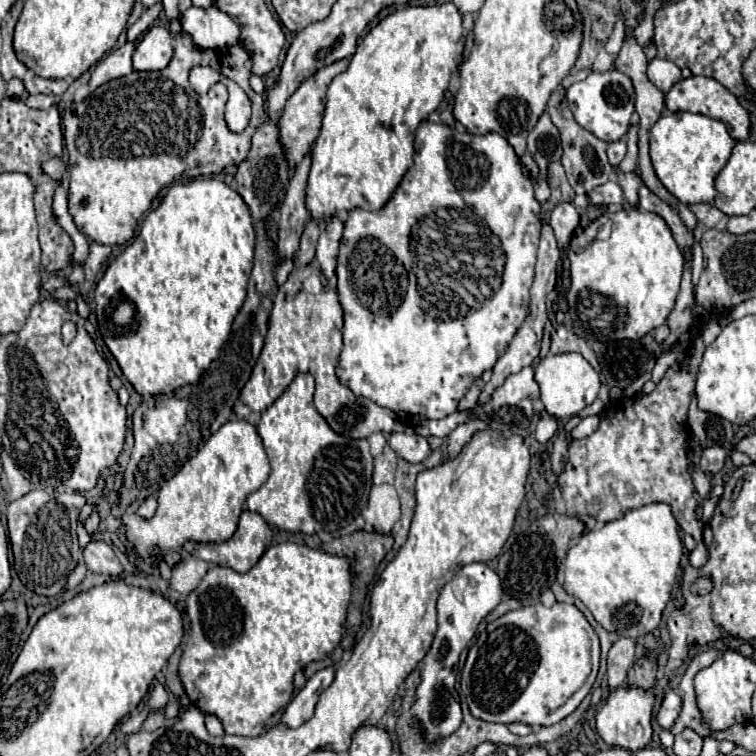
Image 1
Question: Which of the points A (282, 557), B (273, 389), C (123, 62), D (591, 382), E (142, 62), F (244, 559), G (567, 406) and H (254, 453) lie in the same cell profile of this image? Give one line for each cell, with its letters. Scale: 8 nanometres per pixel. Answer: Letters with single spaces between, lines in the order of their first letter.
A
B
C
D G
E
F
H

